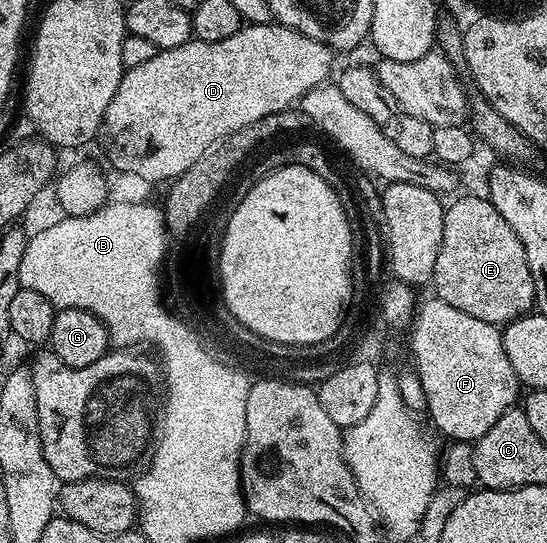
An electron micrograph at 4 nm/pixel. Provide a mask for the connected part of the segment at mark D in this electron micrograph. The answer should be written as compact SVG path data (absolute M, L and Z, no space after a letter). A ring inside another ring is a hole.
M278 22L247 24L237 34L233 34L233 38L225 38L221 42L205 42L192 38L186 44L176 48L156 51L155 56L149 58L149 62L144 62L141 66L133 66L124 71L121 82L117 86L117 94L113 94L113 102L109 102L109 110L105 110L101 141L103 140L103 148L107 151L107 160L117 171L128 172L131 176L140 176L143 180L174 181L182 172L189 170L189 166L193 166L193 162L200 160L202 156L207 155L212 148L222 142L226 135L231 135L235 131L249 126L250 123L265 118L266 115L277 114L290 109L296 102L302 101L303 96L310 88L324 83L330 77L327 75L331 72L331 56L333 56L332 49L328 48L326 44L317 42L308 36L303 36L297 30L286 28L284 24Z

